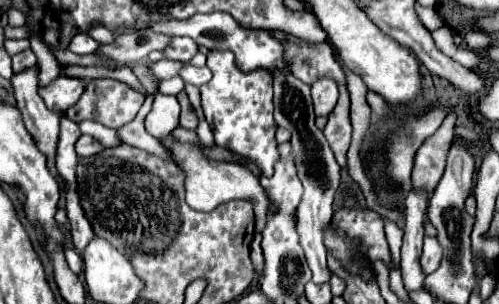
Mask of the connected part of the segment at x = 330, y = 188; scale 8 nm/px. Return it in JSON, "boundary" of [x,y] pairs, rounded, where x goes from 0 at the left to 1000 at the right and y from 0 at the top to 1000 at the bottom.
{"boundary":[[[557,243],[549,250],[549,388],[553,408],[585,434],[585,520],[597,553],[597,586],[609,612],[605,664],[593,691],[593,757],[601,770],[601,803],[609,816],[617,875],[625,888],[625,928],[633,934],[661,934],[661,888],[653,875],[653,809],[645,796],[649,743],[665,724],[665,658],[681,612],[681,546],[669,526],[669,507],[645,441],[629,414],[629,362],[625,362],[625,322],[621,322],[621,283],[613,283],[605,263],[589,250]]]}

